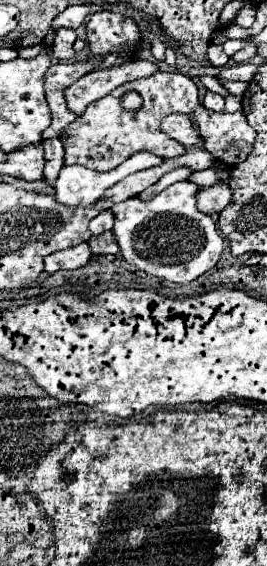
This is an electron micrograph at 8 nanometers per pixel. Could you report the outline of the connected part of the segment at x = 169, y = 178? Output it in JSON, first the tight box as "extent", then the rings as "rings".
{"extent":[138,167,192,201],"rings":[[[182,167],[182,169],[174,169],[174,171],[166,173],[158,183],[150,185],[148,189],[144,189],[138,197],[140,197],[142,201],[148,201],[148,199],[156,197],[156,193],[162,193],[166,187],[170,187],[170,185],[174,185],[174,183],[178,183],[178,181],[186,181],[186,179],[190,177],[190,173],[192,173],[192,171],[186,169],[186,167]]]}

